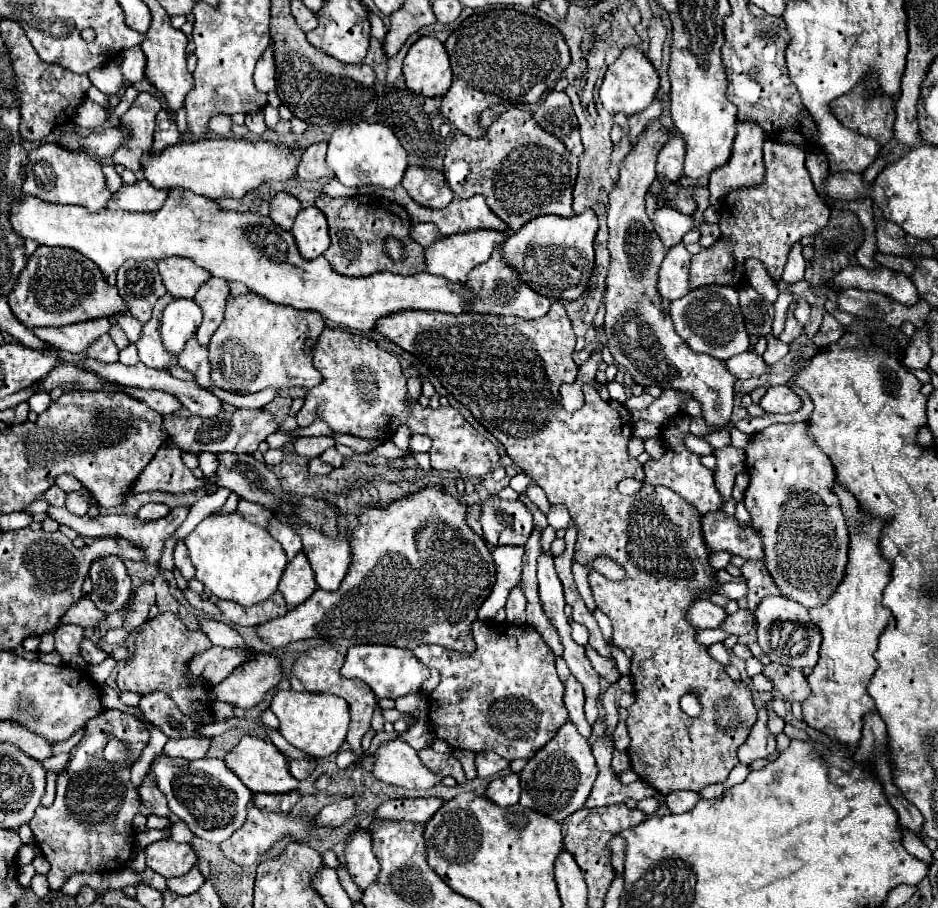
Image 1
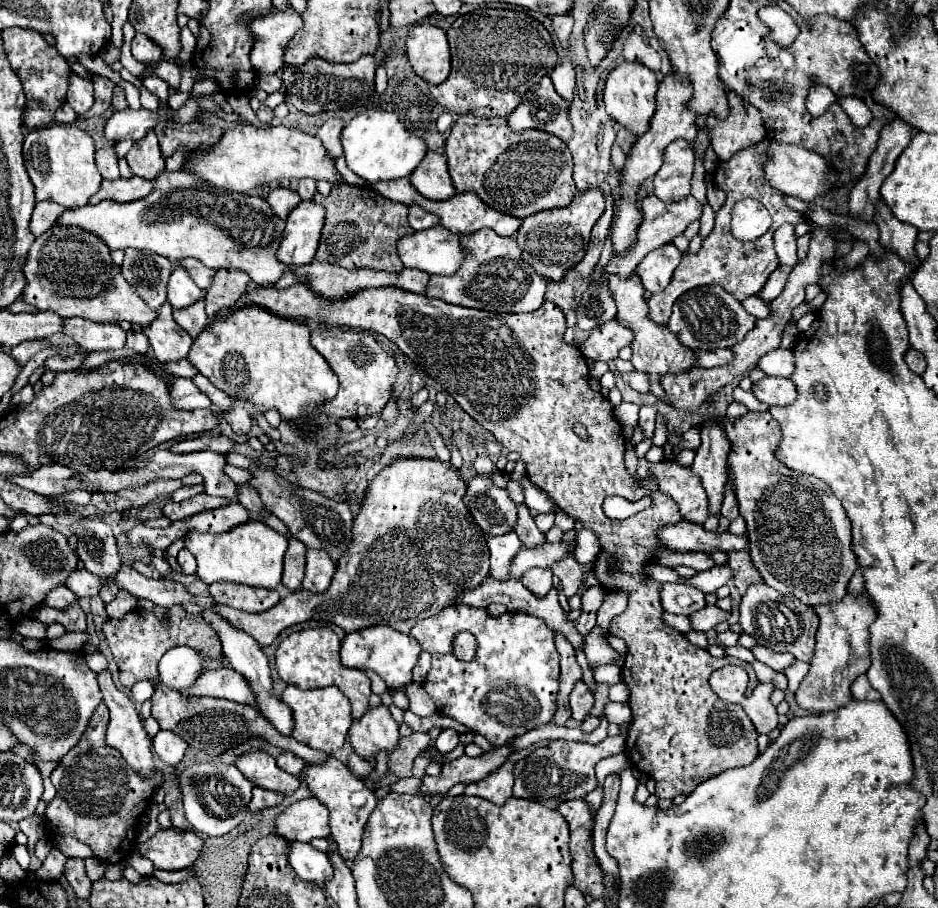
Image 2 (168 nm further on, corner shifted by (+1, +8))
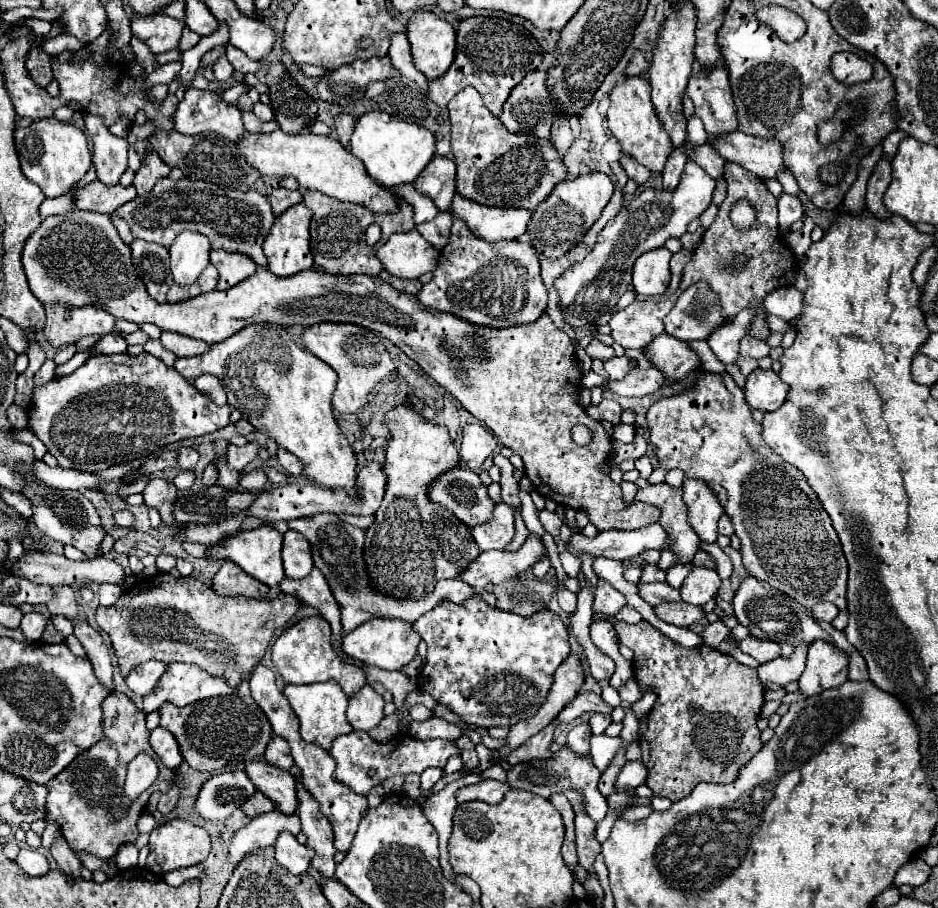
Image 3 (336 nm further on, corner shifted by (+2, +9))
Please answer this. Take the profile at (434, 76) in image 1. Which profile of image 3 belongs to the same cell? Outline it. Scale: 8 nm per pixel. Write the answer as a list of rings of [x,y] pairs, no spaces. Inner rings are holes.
[[[418,10],[412,14],[410,22],[408,22],[408,30],[406,36],[410,40],[412,46],[412,56],[414,56],[414,66],[426,74],[428,80],[440,78],[446,74],[446,70],[450,68],[450,64],[454,62],[454,52],[456,52],[456,30],[452,28],[450,22],[438,18],[432,12],[424,12]]]

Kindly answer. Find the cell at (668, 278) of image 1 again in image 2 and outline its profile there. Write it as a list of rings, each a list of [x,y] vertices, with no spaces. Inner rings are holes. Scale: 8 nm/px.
[[[667,243],[667,245],[651,251],[639,263],[639,277],[651,295],[661,293],[669,285],[673,271],[681,263],[681,257],[683,257],[683,253],[673,243]]]

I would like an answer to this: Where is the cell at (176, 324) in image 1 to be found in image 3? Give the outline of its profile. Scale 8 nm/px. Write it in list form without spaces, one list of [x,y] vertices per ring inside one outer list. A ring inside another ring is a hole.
[[[180,232],[170,246],[170,270],[176,284],[194,284],[210,264],[210,240],[198,232]]]

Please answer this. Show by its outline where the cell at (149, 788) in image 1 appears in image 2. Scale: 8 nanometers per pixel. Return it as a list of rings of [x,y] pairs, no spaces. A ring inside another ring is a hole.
[[[109,671],[99,673],[97,679],[99,679],[101,693],[103,693],[103,703],[111,711],[111,721],[109,721],[109,727],[107,727],[107,745],[115,747],[125,757],[125,761],[135,771],[139,771],[141,777],[151,779],[153,777],[153,767],[155,767],[153,765],[153,753],[151,753],[151,739],[149,739],[149,735],[145,733],[145,729],[141,725],[141,719],[139,719],[139,713],[137,713],[133,701],[127,699],[127,695],[115,687],[115,683],[111,681],[111,673]]]

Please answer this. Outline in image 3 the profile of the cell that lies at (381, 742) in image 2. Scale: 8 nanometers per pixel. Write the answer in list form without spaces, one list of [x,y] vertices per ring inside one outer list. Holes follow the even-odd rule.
[[[366,684],[362,686],[362,690],[348,698],[348,722],[354,726],[354,730],[368,732],[370,728],[376,728],[384,718],[382,708],[382,696],[370,684]]]

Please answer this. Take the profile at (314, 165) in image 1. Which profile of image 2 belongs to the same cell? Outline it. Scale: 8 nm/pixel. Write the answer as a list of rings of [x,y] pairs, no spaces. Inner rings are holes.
[[[329,119],[329,121],[325,121],[325,123],[319,127],[319,131],[317,131],[319,141],[323,141],[323,147],[327,149],[327,155],[329,155],[333,161],[337,161],[337,159],[343,155],[341,141],[339,141],[341,129],[343,129],[343,121],[341,121],[341,119]]]

